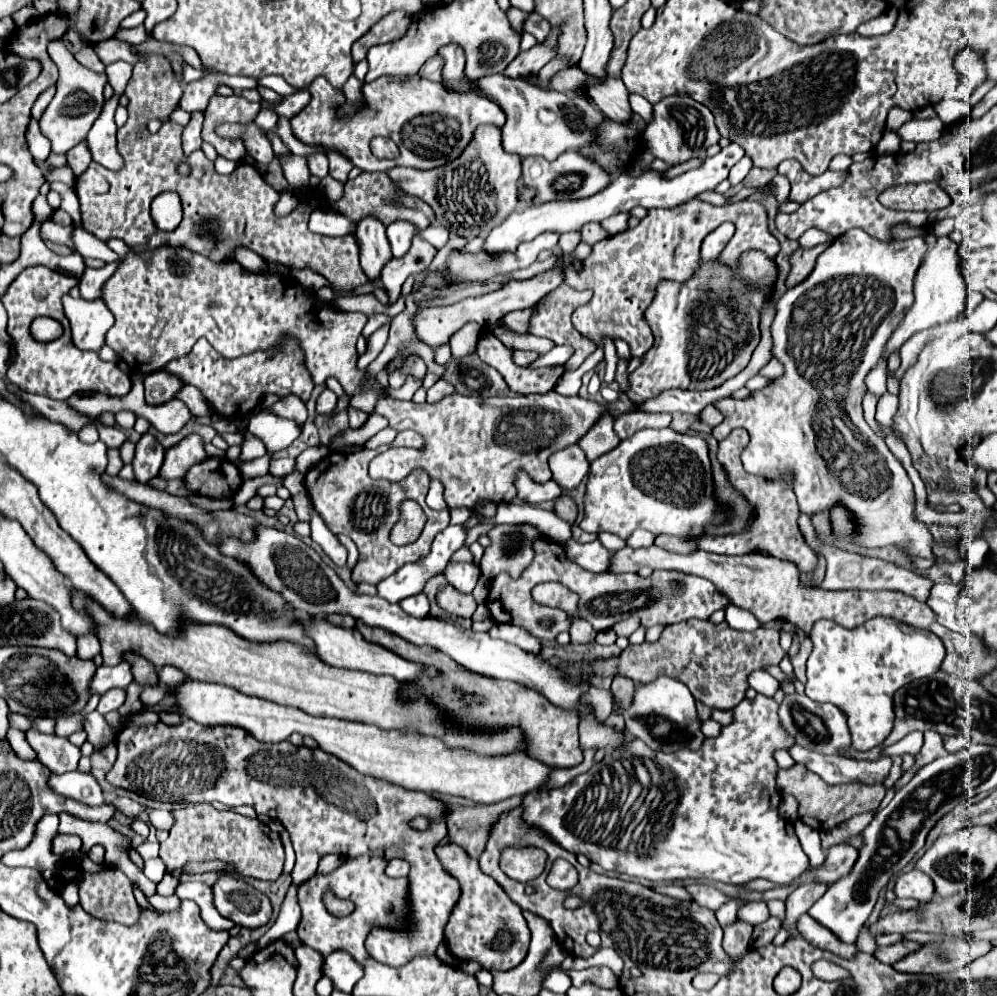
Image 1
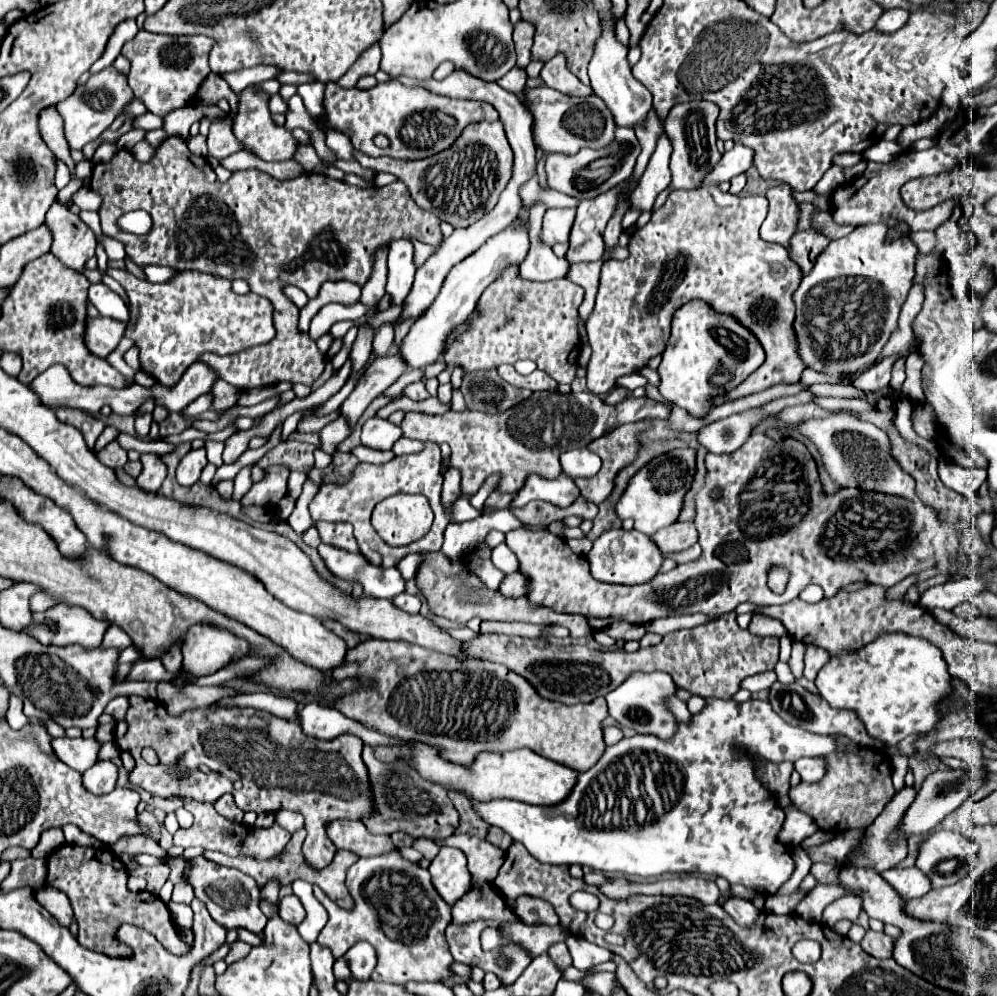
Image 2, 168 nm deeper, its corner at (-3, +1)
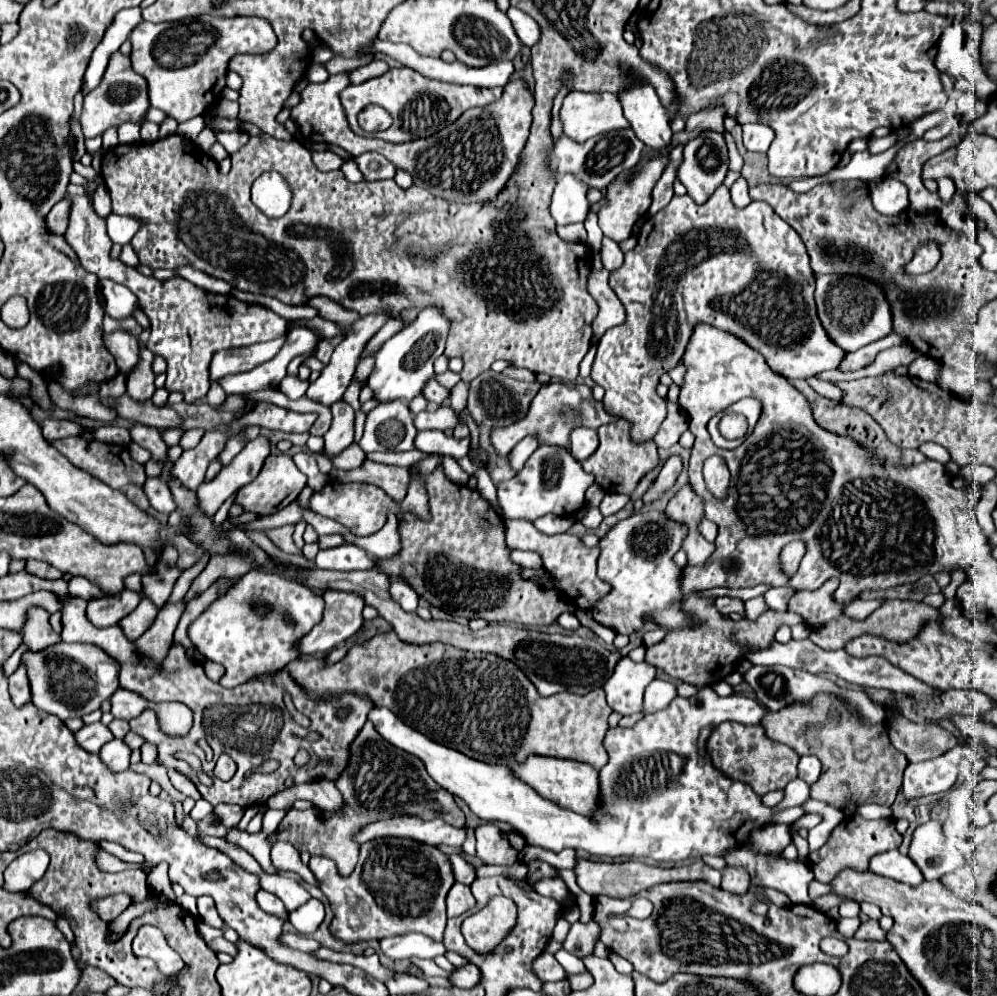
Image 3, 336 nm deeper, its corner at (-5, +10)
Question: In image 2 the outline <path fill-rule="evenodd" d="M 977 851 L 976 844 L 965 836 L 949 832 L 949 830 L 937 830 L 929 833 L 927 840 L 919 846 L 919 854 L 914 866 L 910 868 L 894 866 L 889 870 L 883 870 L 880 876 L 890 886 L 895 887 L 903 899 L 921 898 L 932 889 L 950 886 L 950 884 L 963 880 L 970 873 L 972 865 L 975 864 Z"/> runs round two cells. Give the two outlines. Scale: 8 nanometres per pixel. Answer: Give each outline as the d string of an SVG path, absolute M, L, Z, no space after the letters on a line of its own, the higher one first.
M937 830L929 833L927 840L919 846L914 866L929 878L932 889L942 888L956 884L970 873L977 851L976 844L965 836Z
M894 866L889 870L883 870L880 876L890 886L895 887L898 894L906 900L921 898L921 896L932 890L931 881L916 866L910 868Z

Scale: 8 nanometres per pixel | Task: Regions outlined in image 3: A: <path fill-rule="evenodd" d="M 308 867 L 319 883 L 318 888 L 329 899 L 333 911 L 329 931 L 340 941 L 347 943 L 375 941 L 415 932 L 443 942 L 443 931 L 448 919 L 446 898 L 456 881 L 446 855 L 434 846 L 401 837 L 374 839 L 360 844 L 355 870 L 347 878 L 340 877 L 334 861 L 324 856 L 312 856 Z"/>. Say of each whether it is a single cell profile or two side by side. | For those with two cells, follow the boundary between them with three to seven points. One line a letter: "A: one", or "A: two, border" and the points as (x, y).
A: one

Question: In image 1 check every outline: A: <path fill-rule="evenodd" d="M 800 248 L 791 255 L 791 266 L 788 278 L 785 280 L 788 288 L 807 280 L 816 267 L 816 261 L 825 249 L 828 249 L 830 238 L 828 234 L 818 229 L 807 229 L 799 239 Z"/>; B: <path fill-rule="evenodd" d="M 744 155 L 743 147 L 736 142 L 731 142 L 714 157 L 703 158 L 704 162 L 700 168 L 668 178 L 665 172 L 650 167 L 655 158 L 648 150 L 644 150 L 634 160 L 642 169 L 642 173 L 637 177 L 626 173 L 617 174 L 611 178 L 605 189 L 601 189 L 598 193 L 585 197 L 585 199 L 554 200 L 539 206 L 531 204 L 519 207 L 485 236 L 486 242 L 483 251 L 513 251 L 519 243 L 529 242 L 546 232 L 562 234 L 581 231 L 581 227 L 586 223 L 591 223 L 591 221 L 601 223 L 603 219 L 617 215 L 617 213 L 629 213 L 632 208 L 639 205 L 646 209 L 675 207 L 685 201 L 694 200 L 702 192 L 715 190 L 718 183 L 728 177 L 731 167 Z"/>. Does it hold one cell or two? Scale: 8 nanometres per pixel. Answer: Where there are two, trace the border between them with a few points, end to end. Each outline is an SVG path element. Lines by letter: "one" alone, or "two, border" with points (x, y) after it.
A: two, border (827, 242), (825, 241), (811, 248), (800, 248)
B: one

